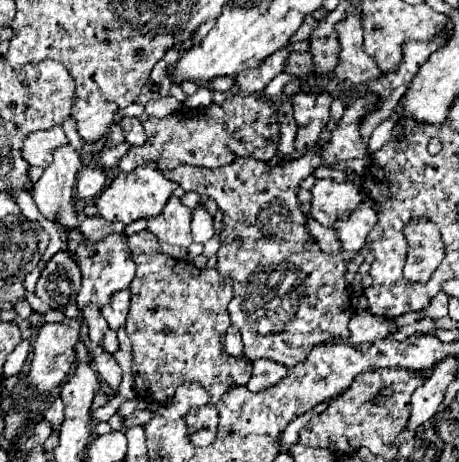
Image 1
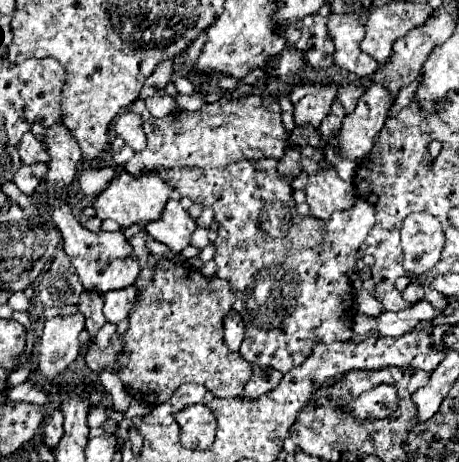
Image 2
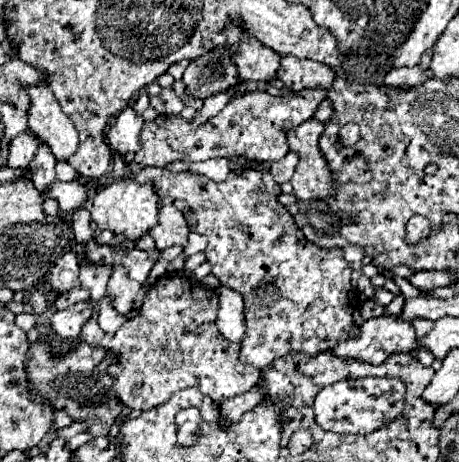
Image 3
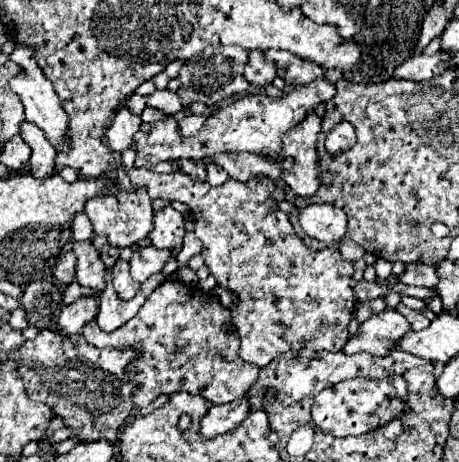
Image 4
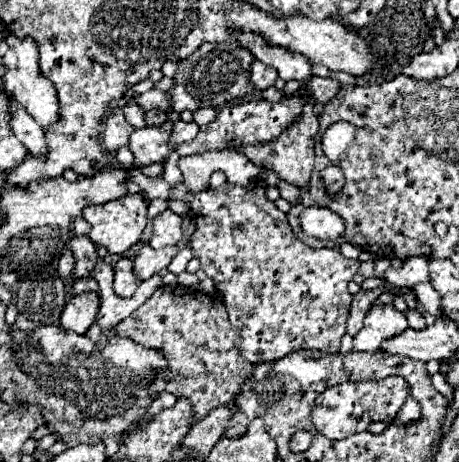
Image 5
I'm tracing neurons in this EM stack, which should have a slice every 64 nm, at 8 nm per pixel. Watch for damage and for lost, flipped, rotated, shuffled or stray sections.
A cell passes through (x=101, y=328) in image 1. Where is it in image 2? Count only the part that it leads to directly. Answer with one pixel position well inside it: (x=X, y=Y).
(x=92, y=305)

